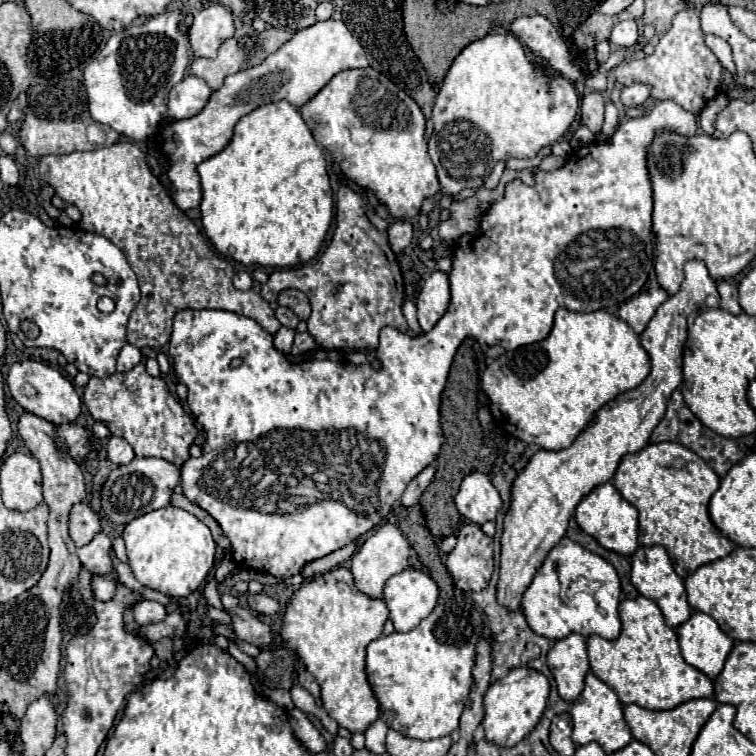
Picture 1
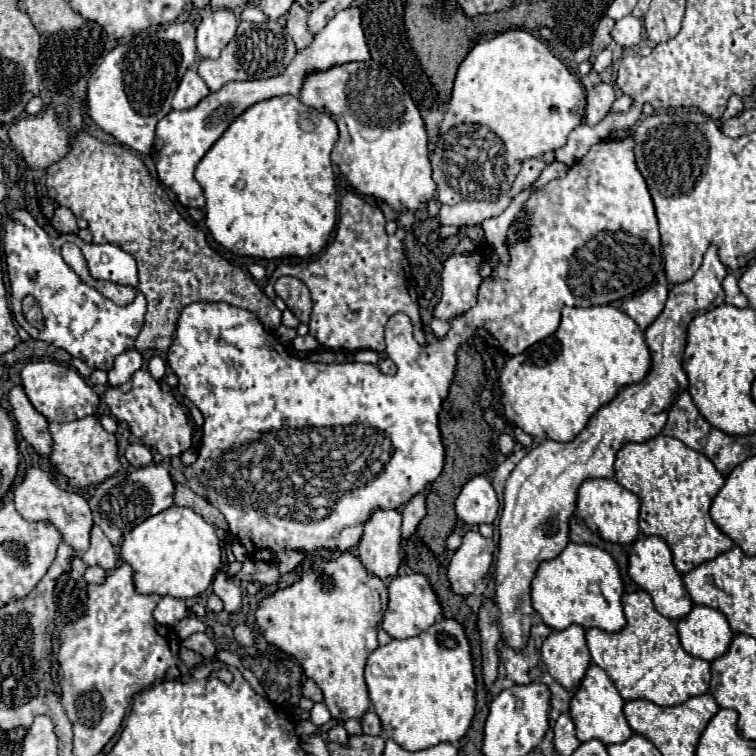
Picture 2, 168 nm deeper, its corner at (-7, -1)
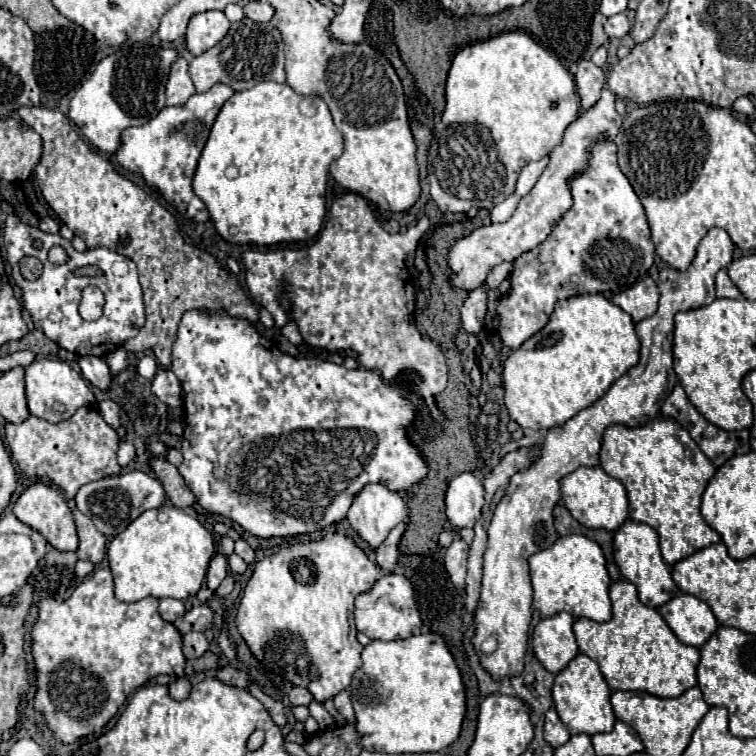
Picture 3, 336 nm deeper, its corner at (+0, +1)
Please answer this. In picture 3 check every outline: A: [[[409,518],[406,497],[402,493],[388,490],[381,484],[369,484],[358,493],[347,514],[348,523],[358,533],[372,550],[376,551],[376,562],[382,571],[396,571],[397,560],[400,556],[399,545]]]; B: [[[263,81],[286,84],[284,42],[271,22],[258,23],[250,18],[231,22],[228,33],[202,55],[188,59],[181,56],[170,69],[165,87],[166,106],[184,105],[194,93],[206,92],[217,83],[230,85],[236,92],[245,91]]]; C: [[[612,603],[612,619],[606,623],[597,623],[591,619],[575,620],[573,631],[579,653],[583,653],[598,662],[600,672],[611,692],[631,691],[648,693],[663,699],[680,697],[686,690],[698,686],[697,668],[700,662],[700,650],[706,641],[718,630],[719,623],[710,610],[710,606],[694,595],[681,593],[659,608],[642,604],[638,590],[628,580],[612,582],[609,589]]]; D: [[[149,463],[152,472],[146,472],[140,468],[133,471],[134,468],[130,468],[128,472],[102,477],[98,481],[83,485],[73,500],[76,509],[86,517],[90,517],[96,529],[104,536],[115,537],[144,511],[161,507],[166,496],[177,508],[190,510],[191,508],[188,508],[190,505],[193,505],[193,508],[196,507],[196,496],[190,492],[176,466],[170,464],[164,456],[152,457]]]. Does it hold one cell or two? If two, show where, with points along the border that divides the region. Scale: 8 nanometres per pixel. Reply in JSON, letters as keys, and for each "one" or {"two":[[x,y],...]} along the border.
{"A":{"two":[[406,520],[402,520],[375,550]]},"B":{"two":[[190,59],[188,62],[188,72],[197,91]]},"C":{"two":[[657,608],[669,629],[682,642],[698,648]]},"D":{"two":[[152,472],[163,486],[165,496]]}}

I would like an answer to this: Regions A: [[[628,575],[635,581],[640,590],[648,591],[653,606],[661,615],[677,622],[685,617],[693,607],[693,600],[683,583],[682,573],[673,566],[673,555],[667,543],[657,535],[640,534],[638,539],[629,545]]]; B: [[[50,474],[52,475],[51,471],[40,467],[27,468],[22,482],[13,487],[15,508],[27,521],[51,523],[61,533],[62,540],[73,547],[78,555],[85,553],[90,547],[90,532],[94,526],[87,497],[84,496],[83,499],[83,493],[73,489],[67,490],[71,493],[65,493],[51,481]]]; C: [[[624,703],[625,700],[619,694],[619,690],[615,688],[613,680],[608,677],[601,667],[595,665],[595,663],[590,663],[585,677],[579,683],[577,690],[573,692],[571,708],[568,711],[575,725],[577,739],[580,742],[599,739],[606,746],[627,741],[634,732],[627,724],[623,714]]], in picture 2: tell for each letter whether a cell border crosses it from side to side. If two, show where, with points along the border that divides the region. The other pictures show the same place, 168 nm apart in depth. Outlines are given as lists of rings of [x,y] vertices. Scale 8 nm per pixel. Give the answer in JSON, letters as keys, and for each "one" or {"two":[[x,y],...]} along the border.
{"A":"one","B":"one","C":"one"}

